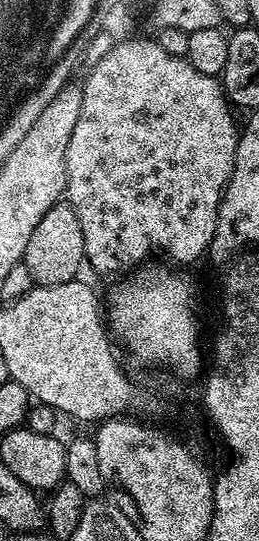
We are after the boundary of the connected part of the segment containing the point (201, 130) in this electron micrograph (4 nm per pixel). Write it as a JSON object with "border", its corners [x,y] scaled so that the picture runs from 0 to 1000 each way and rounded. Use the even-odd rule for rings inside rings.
{"border":[[[494,67],[432,85],[425,96],[386,115],[347,124],[351,139],[313,152],[320,183],[293,235],[266,251],[263,277],[251,281],[251,318],[259,348],[251,372],[297,392],[297,414],[313,414],[320,431],[320,473],[340,494],[355,492],[382,506],[459,506],[471,499],[517,501],[533,484],[552,484],[583,470],[583,455],[618,462],[645,477],[676,484],[753,484],[795,471],[815,458],[822,429],[838,421],[846,373],[892,331],[907,283],[923,264],[927,235],[907,235],[900,198],[861,172],[861,153],[834,140],[792,140],[792,133],[761,133],[745,118],[699,104],[653,104],[637,89],[622,89],[610,74],[583,78],[568,70]]]}

